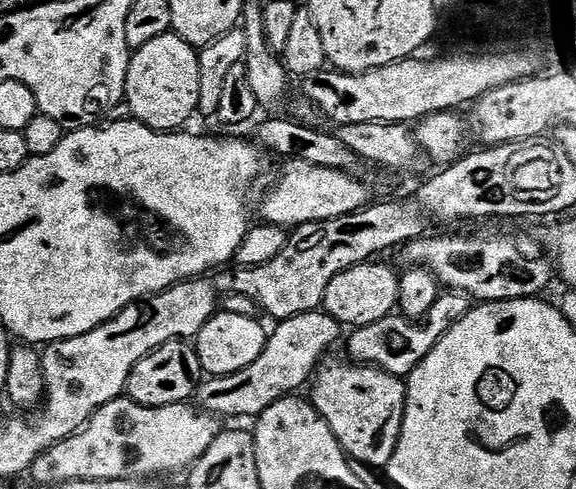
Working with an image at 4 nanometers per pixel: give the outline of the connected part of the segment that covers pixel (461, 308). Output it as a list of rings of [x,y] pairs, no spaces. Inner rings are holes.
[[[445,290],[435,302],[435,306],[427,310],[422,320],[408,320],[406,316],[394,314],[387,318],[379,318],[379,322],[371,322],[362,328],[352,329],[348,333],[350,335],[348,359],[381,368],[392,376],[407,378],[415,370],[415,366],[419,366],[419,362],[423,362],[423,358],[431,354],[431,350],[441,341],[443,334],[447,334],[447,330],[451,330],[455,322],[463,319],[474,304],[473,297],[468,296],[466,292]]]

